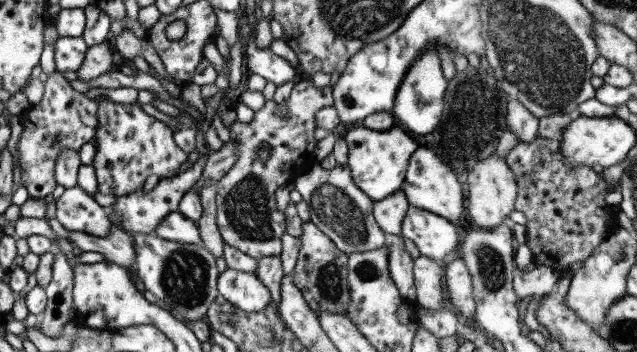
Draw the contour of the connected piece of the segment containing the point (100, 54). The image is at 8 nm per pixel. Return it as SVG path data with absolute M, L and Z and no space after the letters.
M110 39L88 47L82 59L82 64L76 71L77 80L86 82L110 71L114 64L115 53Z

